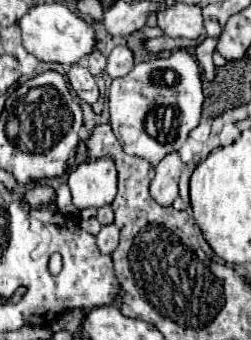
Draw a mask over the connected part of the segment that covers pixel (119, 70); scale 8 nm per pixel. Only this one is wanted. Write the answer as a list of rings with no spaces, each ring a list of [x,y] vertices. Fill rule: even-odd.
[[[116,46],[112,50],[112,54],[108,56],[106,72],[108,72],[110,78],[122,78],[132,70],[132,66],[134,66],[132,52],[126,46]]]

